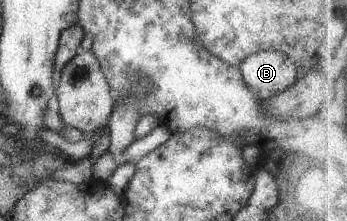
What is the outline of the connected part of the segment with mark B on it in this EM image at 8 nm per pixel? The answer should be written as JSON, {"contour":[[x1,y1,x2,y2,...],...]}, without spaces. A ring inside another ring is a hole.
{"contour":[[268,50,245,57,239,68,246,85,261,96,292,87,302,73,287,55]]}

